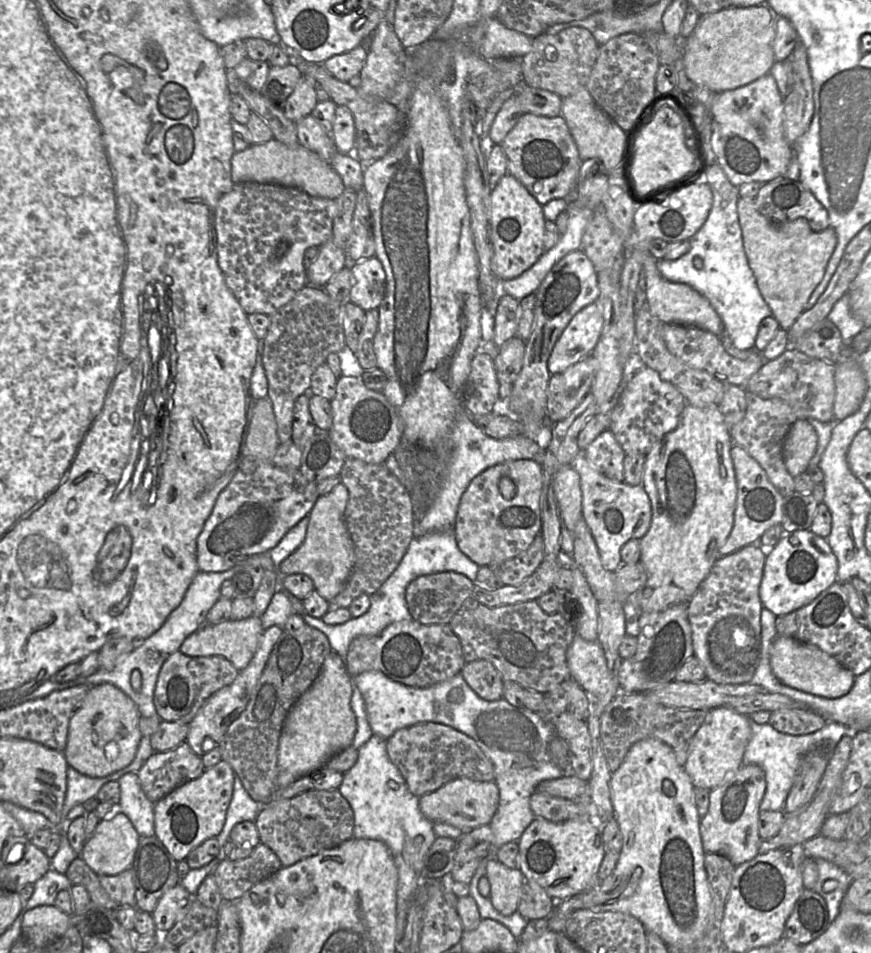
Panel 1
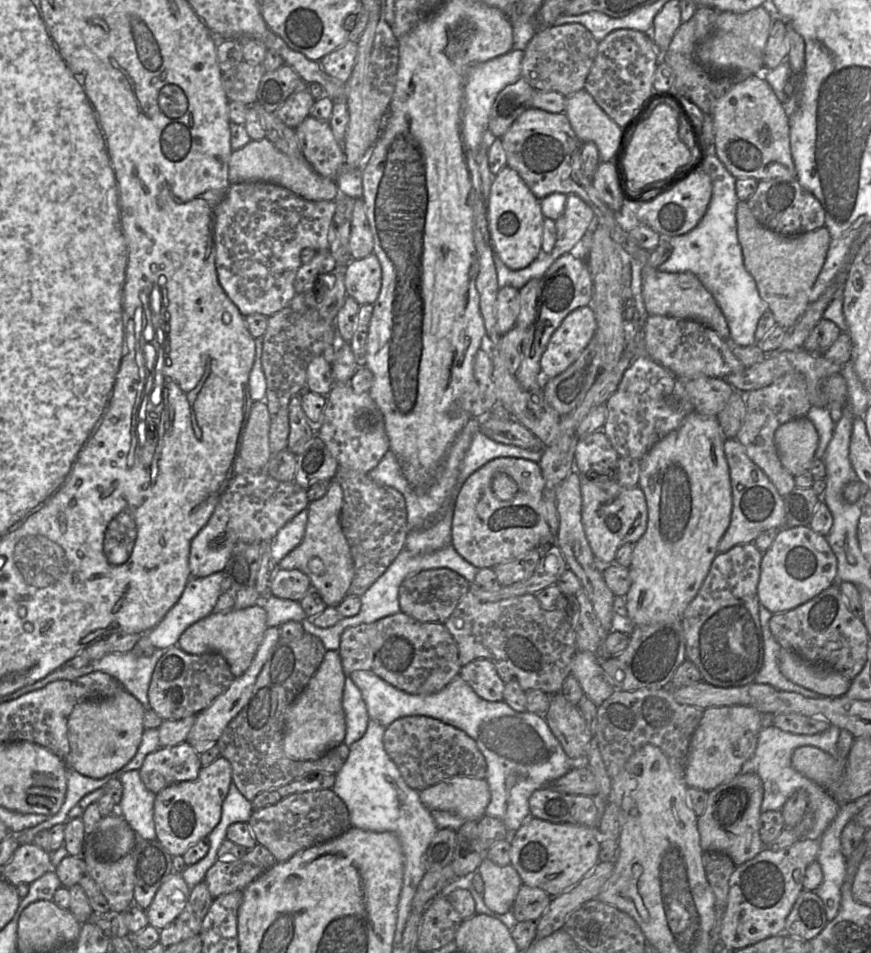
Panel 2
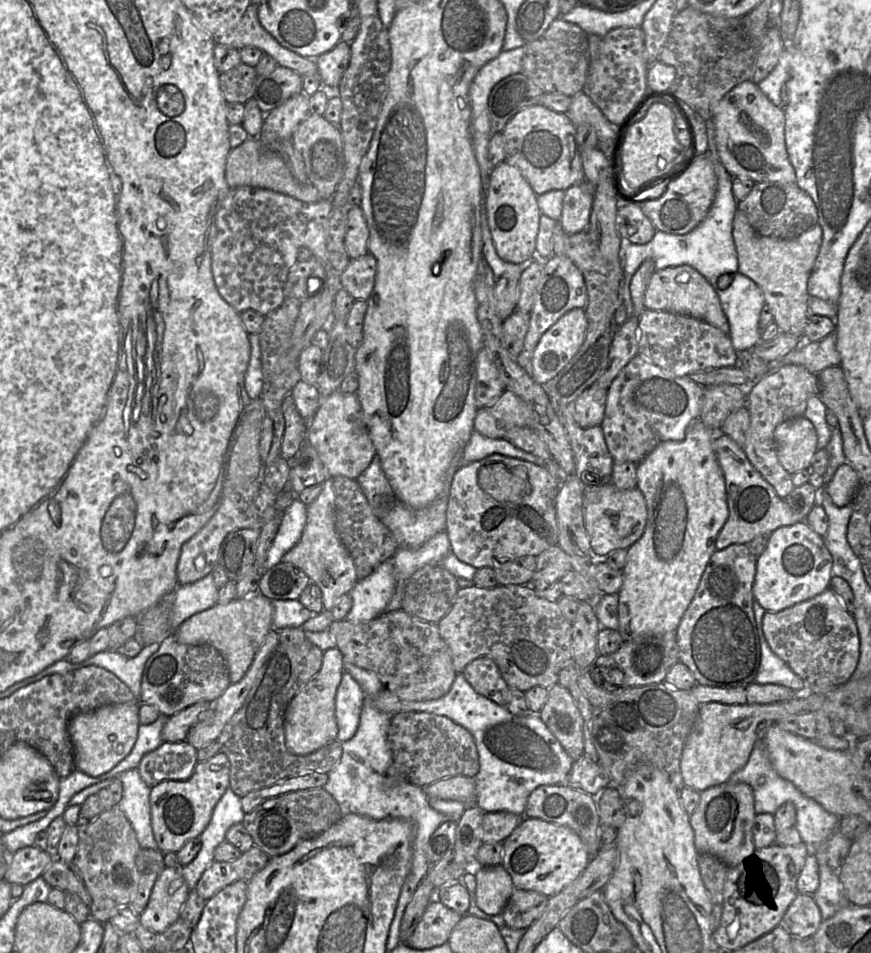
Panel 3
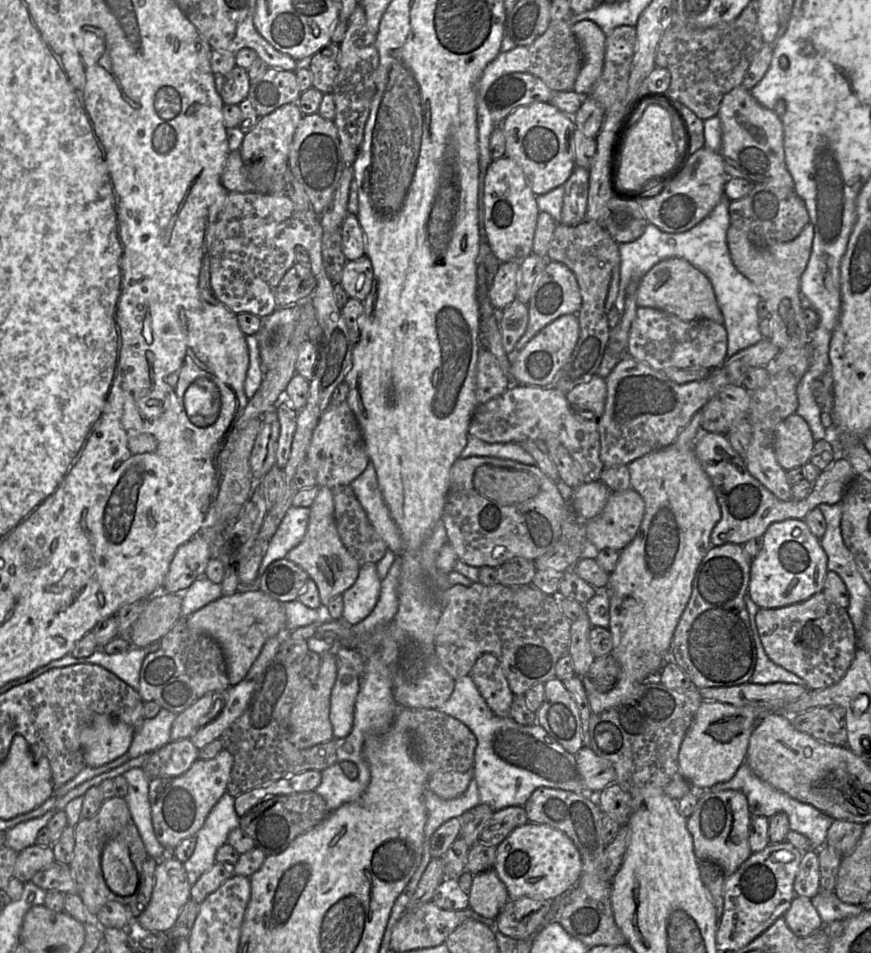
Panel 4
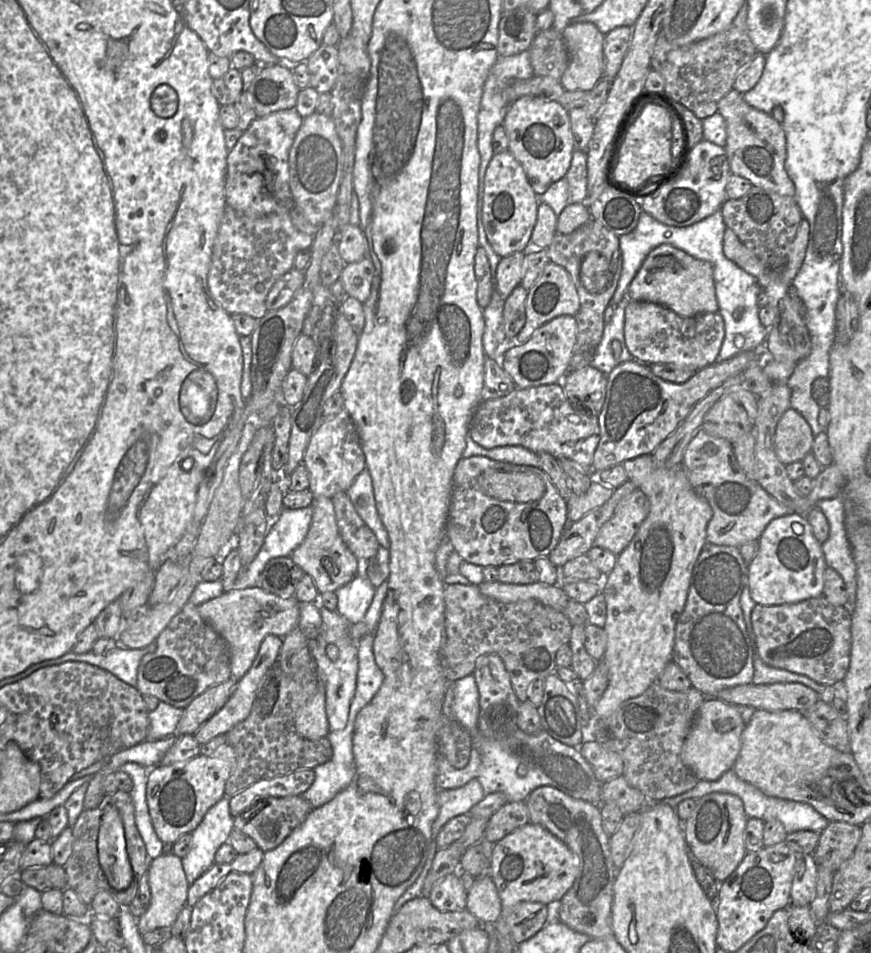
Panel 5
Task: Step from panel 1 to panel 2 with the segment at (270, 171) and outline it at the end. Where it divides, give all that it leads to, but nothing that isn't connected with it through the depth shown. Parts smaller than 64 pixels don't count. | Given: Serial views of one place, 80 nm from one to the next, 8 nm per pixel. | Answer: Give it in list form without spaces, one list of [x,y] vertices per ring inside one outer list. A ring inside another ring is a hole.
[[[266,138],[251,140],[245,146],[231,153],[228,163],[230,185],[245,182],[266,182],[284,187],[309,201],[335,201],[340,192],[335,180],[319,175],[305,160],[287,156],[277,150]]]

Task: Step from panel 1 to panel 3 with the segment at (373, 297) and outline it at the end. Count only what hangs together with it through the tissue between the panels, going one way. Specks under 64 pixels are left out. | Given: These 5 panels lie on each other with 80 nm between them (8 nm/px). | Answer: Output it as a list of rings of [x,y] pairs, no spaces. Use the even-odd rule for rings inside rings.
[[[369,253],[351,260],[338,275],[340,287],[354,300],[367,301],[374,288],[376,270],[376,259]]]

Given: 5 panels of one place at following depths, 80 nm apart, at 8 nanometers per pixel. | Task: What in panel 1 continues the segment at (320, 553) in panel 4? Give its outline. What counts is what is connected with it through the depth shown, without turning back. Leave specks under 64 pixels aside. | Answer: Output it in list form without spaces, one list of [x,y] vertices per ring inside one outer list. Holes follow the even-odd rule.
[[[342,483],[336,485],[329,494],[320,496],[309,513],[309,524],[304,542],[279,567],[283,575],[305,574],[309,576],[315,590],[328,602],[345,588],[355,565],[354,545],[345,523],[347,501],[348,490]]]

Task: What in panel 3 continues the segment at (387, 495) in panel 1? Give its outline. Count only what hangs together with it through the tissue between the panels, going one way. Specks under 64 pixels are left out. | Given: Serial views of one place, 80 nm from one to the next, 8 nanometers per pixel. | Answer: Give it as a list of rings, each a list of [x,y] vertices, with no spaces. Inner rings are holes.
[[[345,476],[332,478],[335,491],[335,527],[337,534],[352,557],[357,580],[371,575],[384,561],[392,558],[399,546],[387,526],[375,514],[356,479]]]

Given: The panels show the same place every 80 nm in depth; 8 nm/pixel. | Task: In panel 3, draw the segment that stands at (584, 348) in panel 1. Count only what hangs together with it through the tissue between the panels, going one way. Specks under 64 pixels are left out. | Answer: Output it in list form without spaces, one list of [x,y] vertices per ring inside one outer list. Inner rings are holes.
[[[574,308],[541,336],[531,359],[530,376],[544,385],[553,379],[581,347],[587,330],[584,308]]]

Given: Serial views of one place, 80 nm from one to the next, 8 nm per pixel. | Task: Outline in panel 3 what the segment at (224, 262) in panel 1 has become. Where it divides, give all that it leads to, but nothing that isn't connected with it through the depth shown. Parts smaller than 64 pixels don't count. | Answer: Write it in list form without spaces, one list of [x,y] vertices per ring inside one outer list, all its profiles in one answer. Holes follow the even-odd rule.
[[[231,188],[219,208],[212,242],[211,272],[220,296],[238,313],[254,310],[265,317],[286,299],[284,285],[290,269],[298,263],[297,253],[301,247],[309,249],[312,256],[322,262],[328,284],[339,284],[339,274],[334,272],[326,256],[326,240],[332,209],[330,199],[306,203],[267,189]]]

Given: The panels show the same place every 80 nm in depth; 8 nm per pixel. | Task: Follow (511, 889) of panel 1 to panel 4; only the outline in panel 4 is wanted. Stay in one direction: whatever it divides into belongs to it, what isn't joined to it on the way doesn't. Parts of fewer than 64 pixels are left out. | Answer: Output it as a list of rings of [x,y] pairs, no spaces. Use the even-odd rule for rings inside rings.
[[[493,868],[474,875],[468,894],[469,908],[484,918],[496,919],[509,901],[507,888]]]

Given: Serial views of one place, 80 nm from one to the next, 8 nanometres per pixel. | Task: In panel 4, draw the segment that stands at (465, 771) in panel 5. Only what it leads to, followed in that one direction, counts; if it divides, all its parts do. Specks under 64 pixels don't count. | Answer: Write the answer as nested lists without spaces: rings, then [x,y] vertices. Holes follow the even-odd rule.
[[[474,766],[466,772],[438,771],[428,780],[428,788],[443,799],[462,795],[474,777]]]

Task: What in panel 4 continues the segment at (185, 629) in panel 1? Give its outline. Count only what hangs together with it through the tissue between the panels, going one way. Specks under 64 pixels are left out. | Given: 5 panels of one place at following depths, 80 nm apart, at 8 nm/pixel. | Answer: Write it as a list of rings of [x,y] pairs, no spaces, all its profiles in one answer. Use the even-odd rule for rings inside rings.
[[[205,576],[197,578],[191,586],[181,593],[181,617],[188,617],[221,596],[221,584],[216,584]]]

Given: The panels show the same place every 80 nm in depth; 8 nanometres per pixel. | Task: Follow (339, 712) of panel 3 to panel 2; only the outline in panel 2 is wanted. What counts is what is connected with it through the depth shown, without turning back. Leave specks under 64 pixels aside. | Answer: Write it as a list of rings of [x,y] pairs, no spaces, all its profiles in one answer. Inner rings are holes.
[[[346,675],[342,706],[346,720],[344,743],[350,746],[364,736],[370,721],[361,691],[353,682],[350,675]]]

